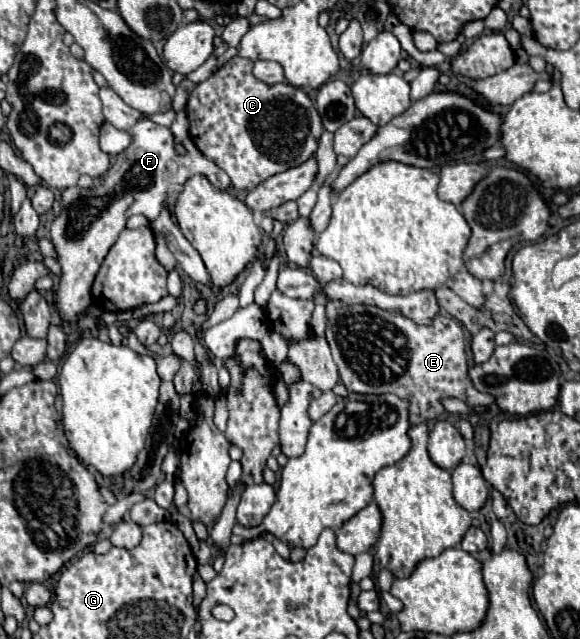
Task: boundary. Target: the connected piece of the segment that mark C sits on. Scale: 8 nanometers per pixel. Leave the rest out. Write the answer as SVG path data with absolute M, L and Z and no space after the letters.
M233 57L229 63L219 67L207 81L195 85L187 101L189 117L189 137L199 147L199 151L219 165L229 177L233 189L251 191L265 179L283 173L291 167L297 167L311 159L317 151L317 141L323 133L321 117L303 89L287 87L287 83L267 85L253 77L253 61L243 57Z

